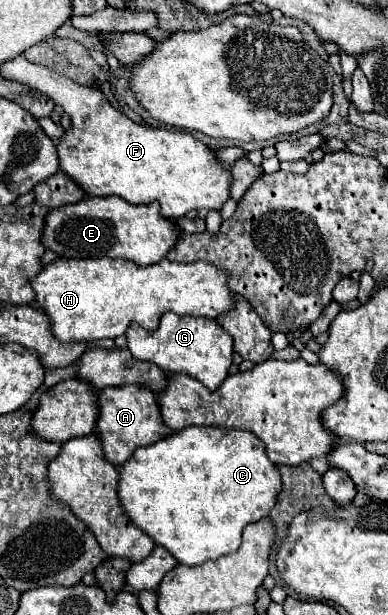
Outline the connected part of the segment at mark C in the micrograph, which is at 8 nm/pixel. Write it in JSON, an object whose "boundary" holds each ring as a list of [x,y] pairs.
{"boundary":[[[187,427],[153,445],[139,447],[119,467],[119,499],[131,521],[157,545],[169,549],[179,563],[201,565],[239,549],[243,527],[269,515],[281,491],[281,475],[265,453],[265,443],[243,429]]]}

